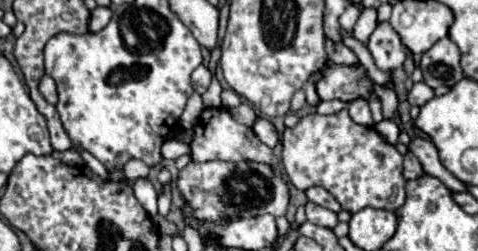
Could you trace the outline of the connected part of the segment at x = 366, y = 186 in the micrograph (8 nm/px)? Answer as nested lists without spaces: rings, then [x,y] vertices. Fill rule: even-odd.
[[[345,108],[331,116],[303,116],[297,126],[285,128],[281,144],[283,166],[299,190],[321,186],[351,214],[367,206],[397,210],[405,204],[403,156],[375,128],[355,124]]]

